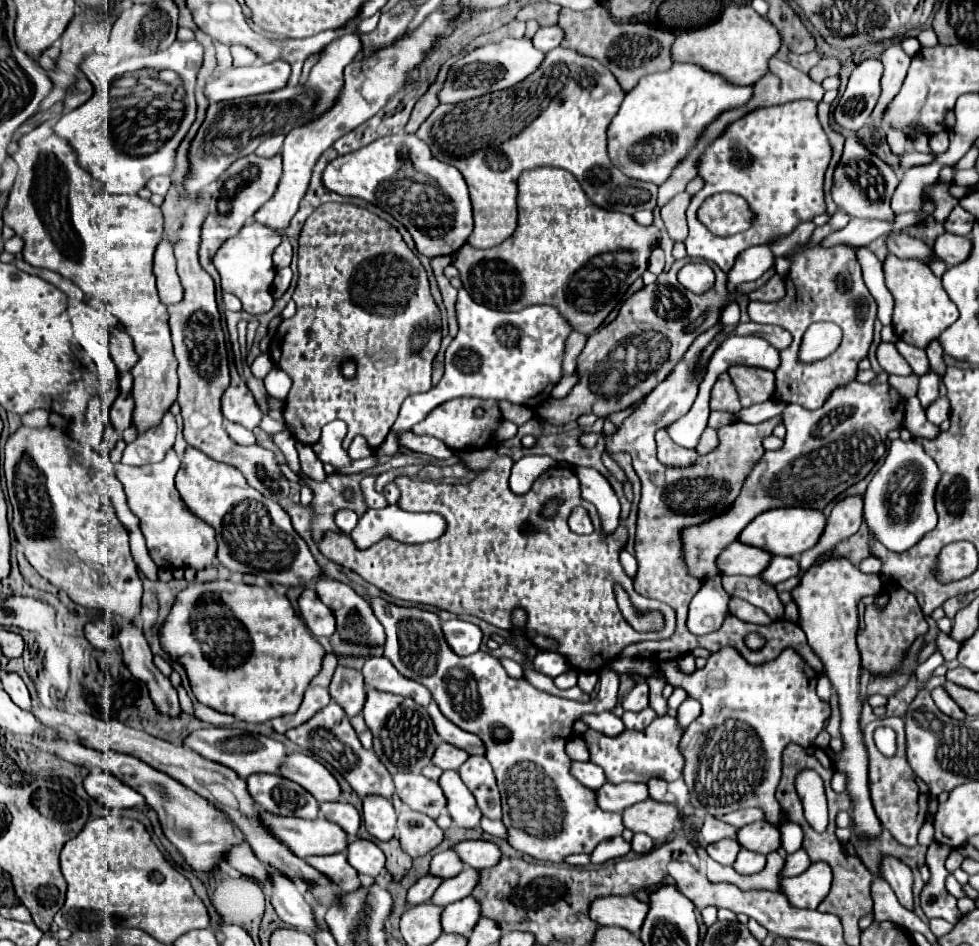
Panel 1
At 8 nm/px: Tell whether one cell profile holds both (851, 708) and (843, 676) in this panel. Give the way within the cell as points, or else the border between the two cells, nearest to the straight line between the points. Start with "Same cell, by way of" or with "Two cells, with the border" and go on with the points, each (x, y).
Same cell, by way of (845, 692)

